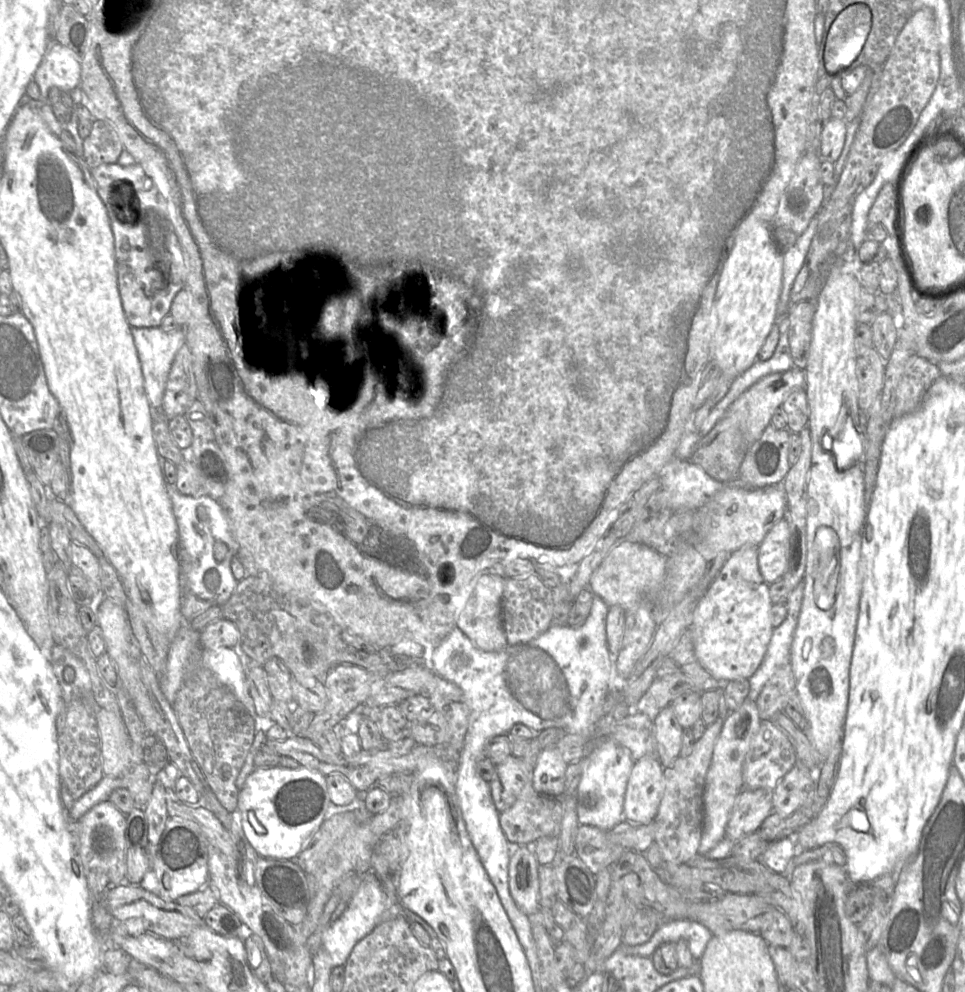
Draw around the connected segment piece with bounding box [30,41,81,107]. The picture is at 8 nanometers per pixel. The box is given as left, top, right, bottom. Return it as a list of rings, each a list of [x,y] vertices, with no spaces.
[[[51,41],[33,80],[39,86],[40,97],[30,101],[35,107],[40,104],[49,104],[50,88],[58,87],[70,92],[79,87],[81,80],[80,55],[59,42]]]

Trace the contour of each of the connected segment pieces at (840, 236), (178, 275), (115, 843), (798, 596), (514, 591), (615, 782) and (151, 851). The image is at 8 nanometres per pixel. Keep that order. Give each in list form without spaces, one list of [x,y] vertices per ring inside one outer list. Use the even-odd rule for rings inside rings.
[[[828,199],[819,211],[815,234],[804,264],[791,288],[791,304],[800,301],[815,301],[828,277],[836,268],[841,268],[841,272],[853,272],[860,285],[868,291],[878,291],[880,262],[887,258],[888,251],[880,244],[872,262],[862,263],[859,260],[857,250],[850,243],[852,201]]]
[[[108,163],[90,168],[95,181],[98,194],[103,201],[114,236],[115,258],[117,266],[118,287],[125,317],[131,328],[133,327],[160,327],[163,319],[170,314],[170,309],[175,296],[186,284],[186,266],[181,246],[172,224],[172,206],[180,200],[180,190],[168,164],[138,164],[121,166],[118,163]]]
[[[104,801],[93,806],[77,821],[79,823],[79,848],[77,853],[84,865],[85,874],[87,875],[90,869],[98,868],[107,874],[110,885],[128,883],[125,880],[125,814],[113,803]]]
[[[801,581],[786,598],[787,615],[783,622],[773,629],[764,658],[749,678],[747,699],[755,701],[765,683],[784,664],[790,662],[790,650],[802,605],[804,585]]]
[[[531,575],[527,579],[506,579],[501,606],[503,628],[510,646],[528,643],[546,632],[551,626],[553,617],[551,588],[536,575]]]
[[[607,740],[581,763],[582,775],[576,790],[578,821],[581,825],[611,830],[623,820],[624,796],[634,760],[625,748]]]
[[[156,781],[149,801],[143,808],[148,825],[147,858],[149,859],[149,868],[147,872],[152,871],[151,864],[154,859],[156,846],[169,816],[166,805],[166,793],[167,789],[165,786]]]

